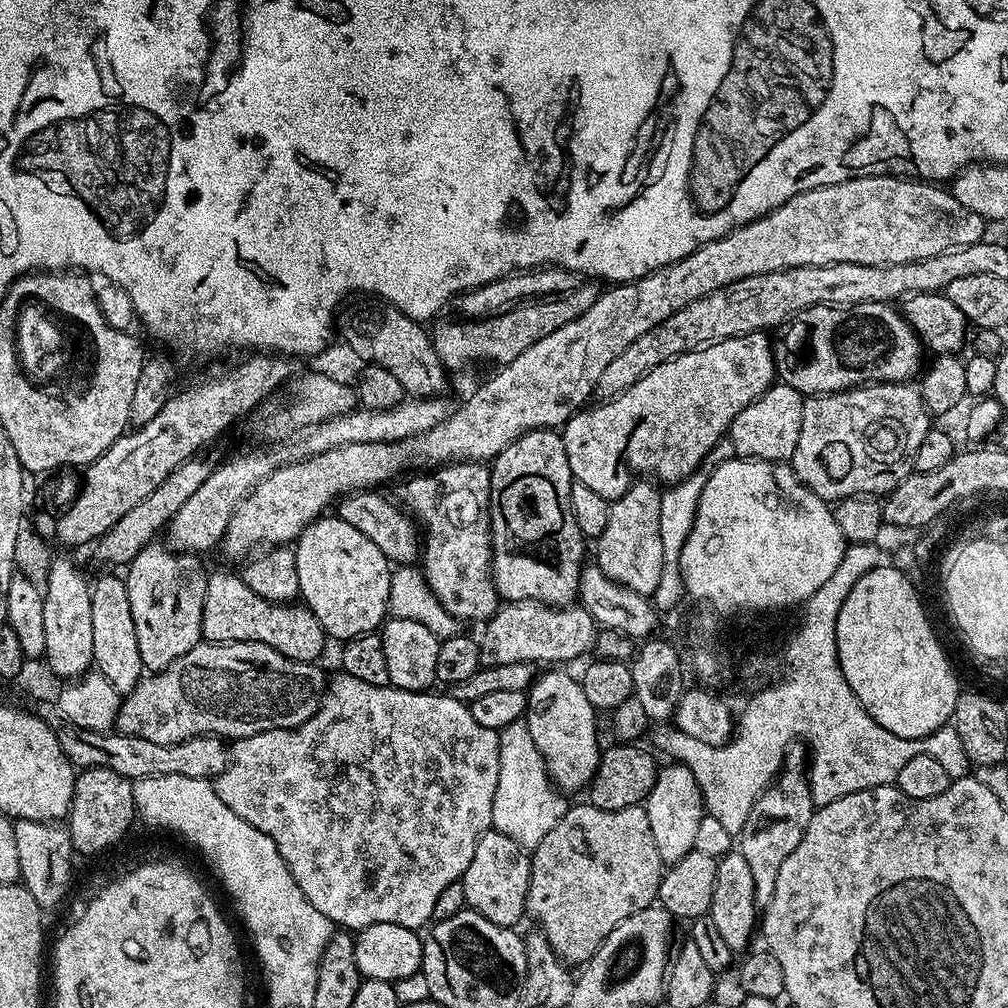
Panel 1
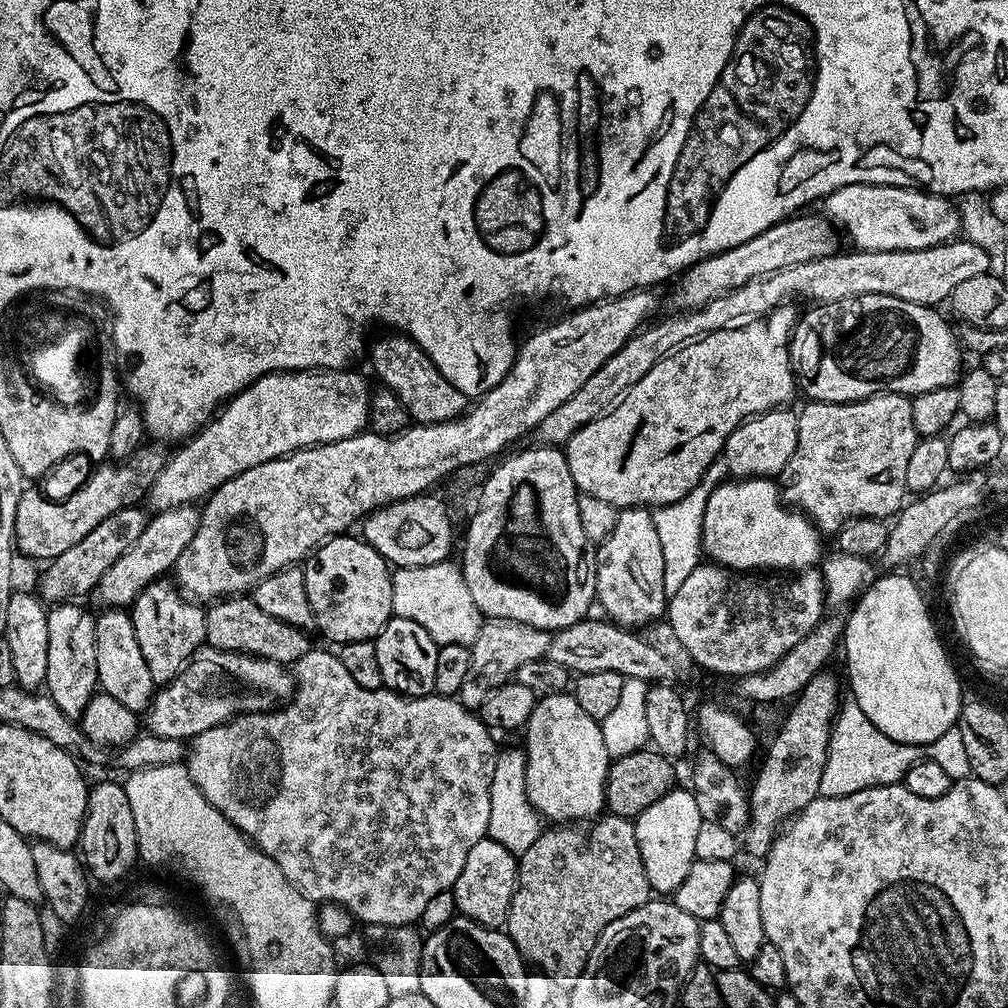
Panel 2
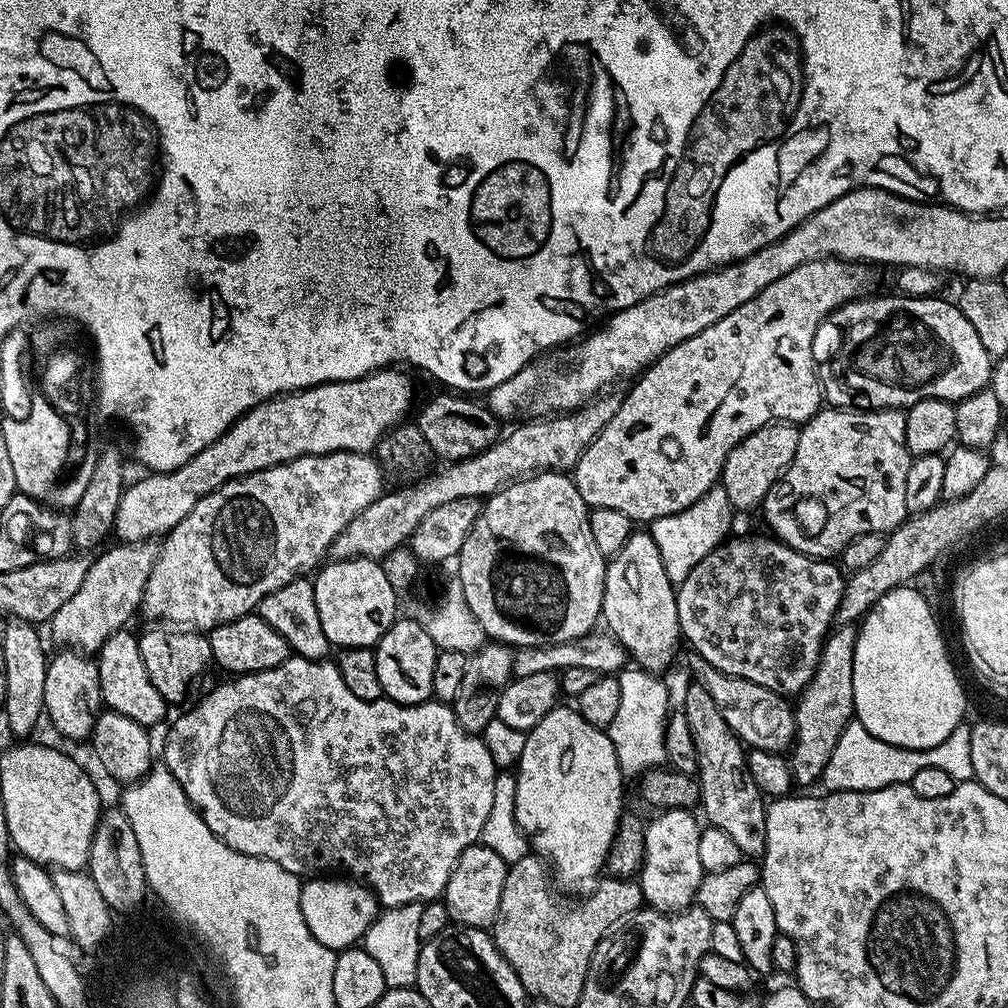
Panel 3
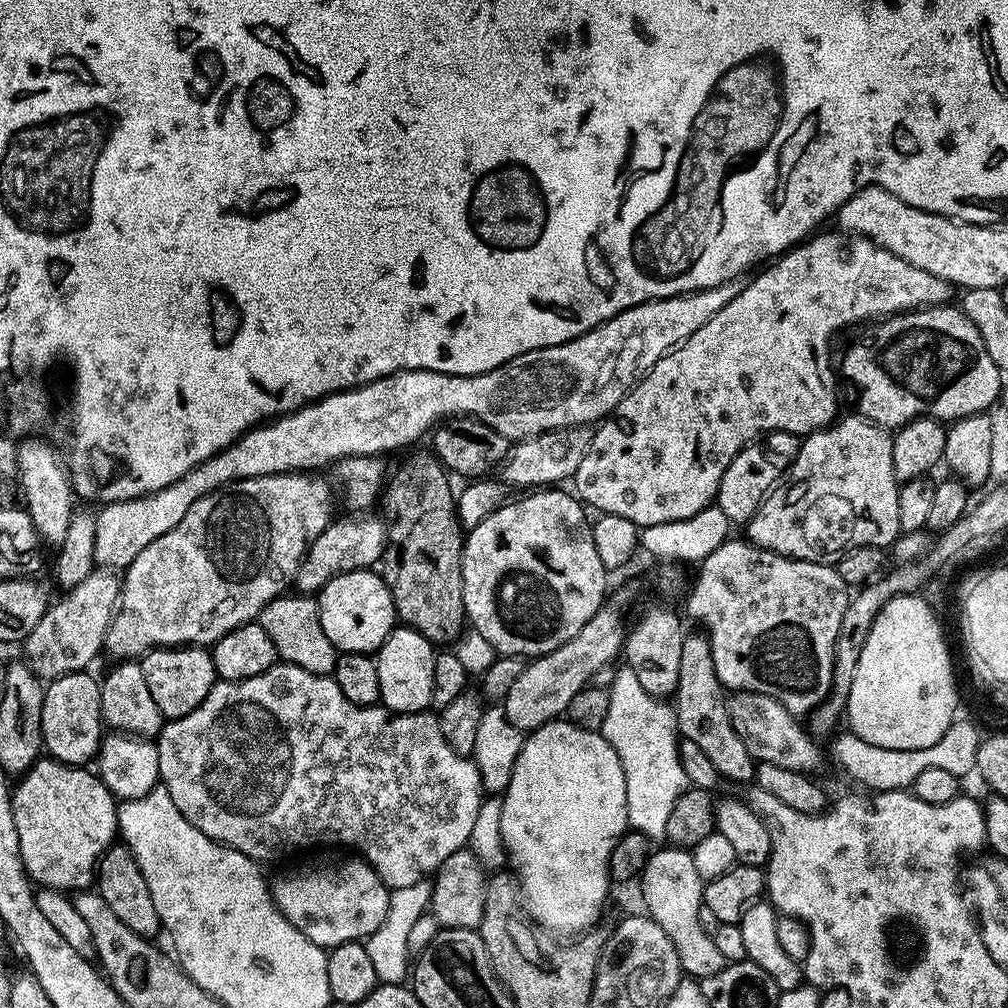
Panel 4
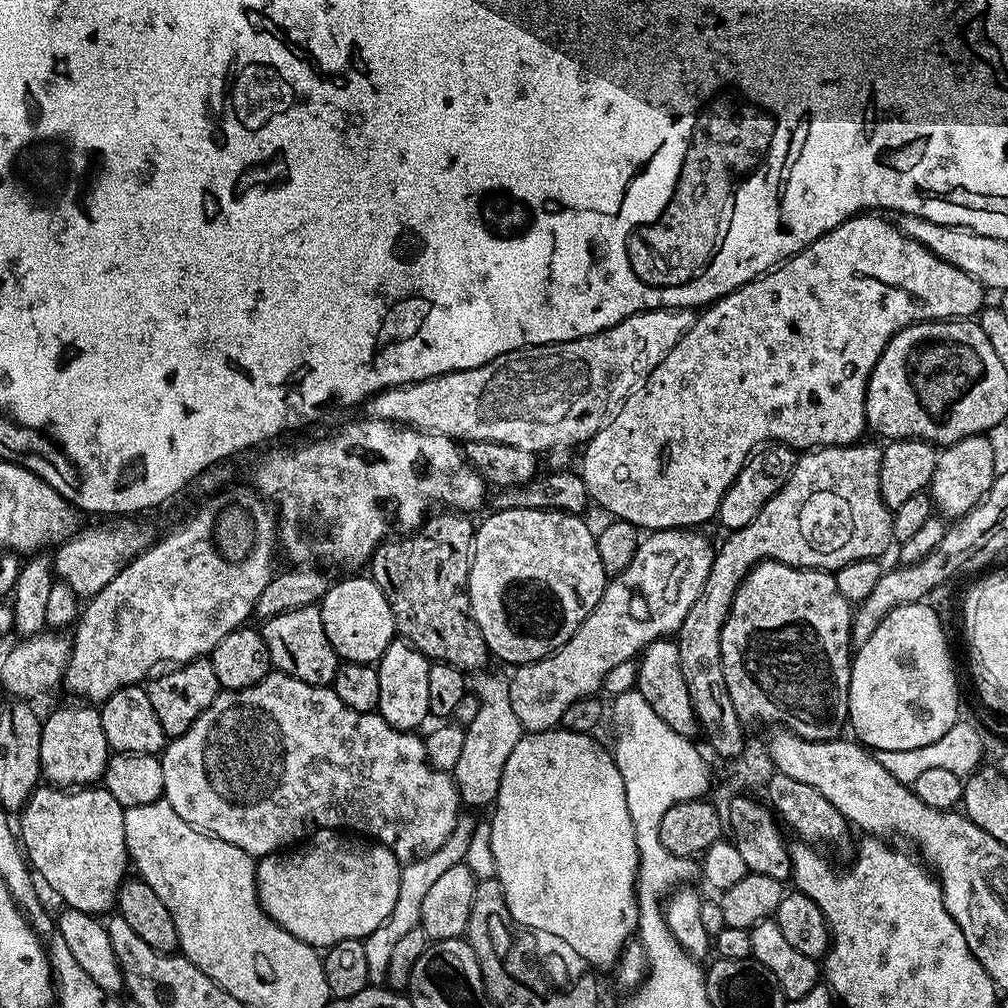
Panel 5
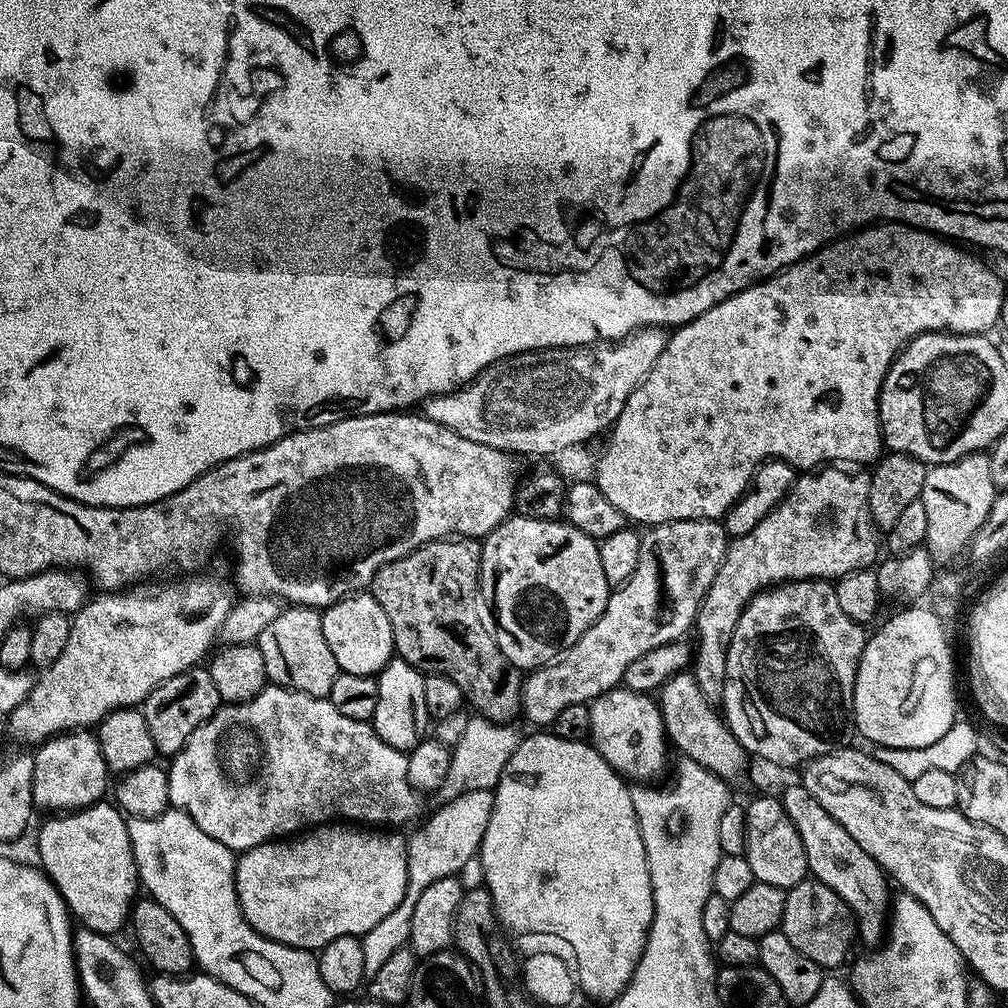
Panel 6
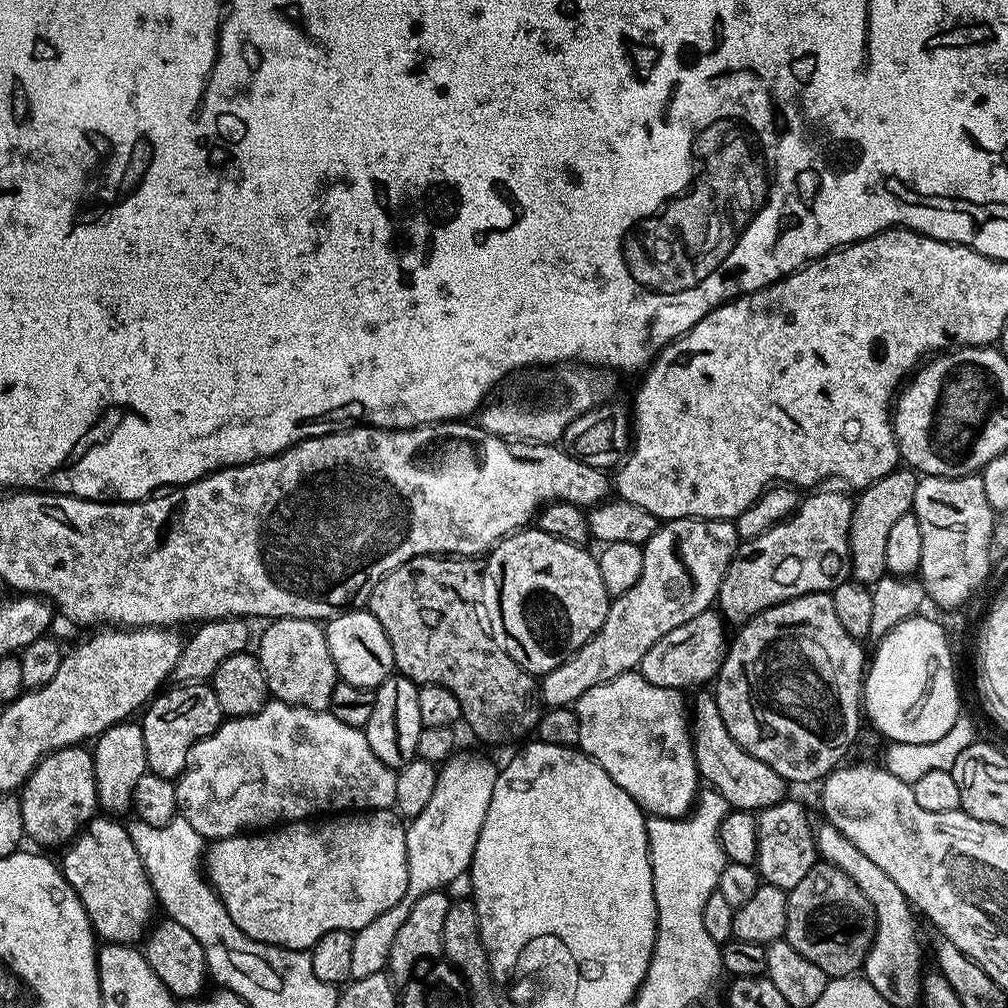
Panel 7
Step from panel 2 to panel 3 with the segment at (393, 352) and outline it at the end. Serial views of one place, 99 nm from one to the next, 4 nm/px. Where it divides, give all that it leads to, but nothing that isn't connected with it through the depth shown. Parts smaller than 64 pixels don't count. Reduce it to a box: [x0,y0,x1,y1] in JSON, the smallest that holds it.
[414,390,501,462]

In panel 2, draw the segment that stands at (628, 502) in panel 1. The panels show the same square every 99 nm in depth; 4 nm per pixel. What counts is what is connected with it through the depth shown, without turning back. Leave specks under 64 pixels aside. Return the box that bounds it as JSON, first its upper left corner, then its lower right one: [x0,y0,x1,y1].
[596,507,669,630]

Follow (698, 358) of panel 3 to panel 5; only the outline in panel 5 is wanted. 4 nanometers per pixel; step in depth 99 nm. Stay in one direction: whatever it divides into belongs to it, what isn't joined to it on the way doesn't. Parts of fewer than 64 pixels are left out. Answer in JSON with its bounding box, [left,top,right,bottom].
[578,214,986,530]

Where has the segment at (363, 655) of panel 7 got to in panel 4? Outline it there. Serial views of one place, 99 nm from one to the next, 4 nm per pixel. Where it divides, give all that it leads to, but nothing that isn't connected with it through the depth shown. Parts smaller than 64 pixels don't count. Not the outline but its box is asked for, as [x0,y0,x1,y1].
[318,570,398,653]

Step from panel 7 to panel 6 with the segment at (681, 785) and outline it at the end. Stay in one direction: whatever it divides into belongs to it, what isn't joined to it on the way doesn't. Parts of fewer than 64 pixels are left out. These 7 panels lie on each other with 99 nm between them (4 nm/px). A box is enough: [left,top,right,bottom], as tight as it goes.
[589,686,670,782]

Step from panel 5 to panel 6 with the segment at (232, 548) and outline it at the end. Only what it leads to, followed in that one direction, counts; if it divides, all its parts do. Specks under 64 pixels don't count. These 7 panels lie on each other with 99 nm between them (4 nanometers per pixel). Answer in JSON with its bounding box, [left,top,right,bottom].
[7,574,234,746]

